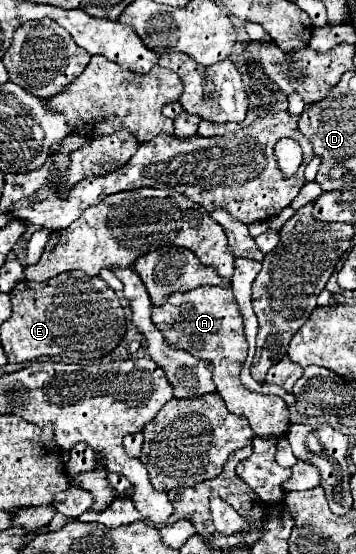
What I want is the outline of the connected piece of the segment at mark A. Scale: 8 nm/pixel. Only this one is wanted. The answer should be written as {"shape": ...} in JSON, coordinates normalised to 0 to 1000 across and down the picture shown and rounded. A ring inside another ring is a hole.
{"shape":[[[562,516],[517,531],[483,531],[466,549],[427,556],[427,581],[461,599],[466,614],[534,635],[551,646],[579,646],[601,661],[601,690],[612,711],[629,718],[635,736],[663,751],[680,751],[702,762],[702,773],[725,791],[787,791],[815,765],[809,736],[798,736],[798,722],[787,715],[742,715],[719,708],[697,708],[674,693],[674,664],[691,650],[691,610],[685,588],[669,570],[663,542],[646,520],[618,516]]]}

